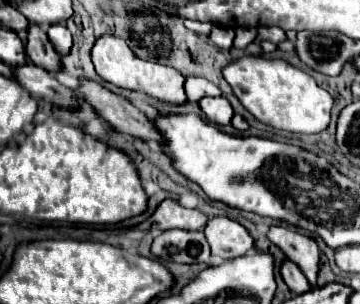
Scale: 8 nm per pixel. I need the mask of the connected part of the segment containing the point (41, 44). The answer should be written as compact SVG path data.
M31 23L27 27L27 45L25 45L25 49L27 49L27 57L31 59L31 63L35 63L35 65L39 65L47 71L59 71L61 69L59 53L55 53L47 33L35 23Z

